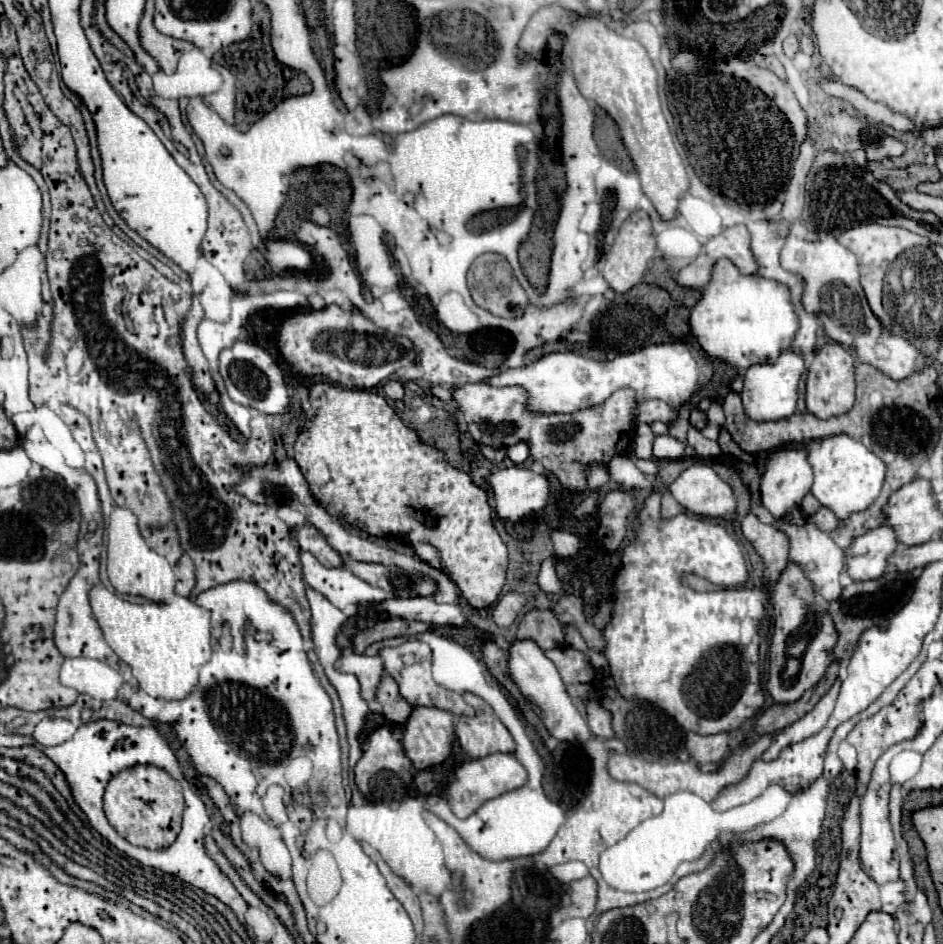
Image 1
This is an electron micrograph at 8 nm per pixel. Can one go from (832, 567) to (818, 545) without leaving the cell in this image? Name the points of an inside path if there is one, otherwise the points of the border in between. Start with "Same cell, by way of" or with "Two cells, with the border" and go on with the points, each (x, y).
Same cell, by way of (825, 556)

